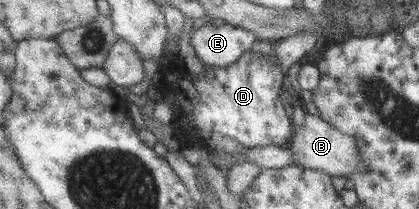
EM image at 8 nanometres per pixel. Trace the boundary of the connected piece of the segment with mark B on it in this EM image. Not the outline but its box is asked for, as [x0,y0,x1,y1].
[289,112,367,179]

